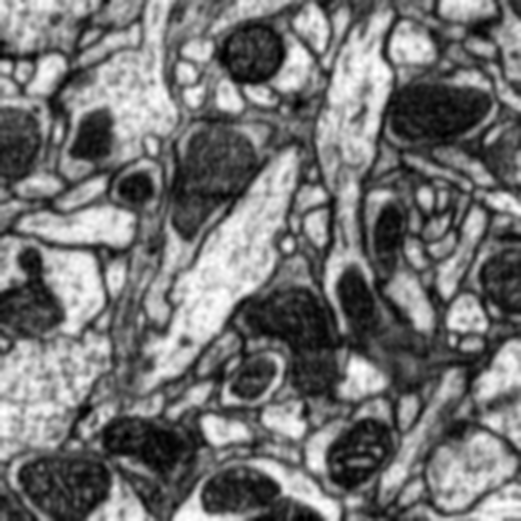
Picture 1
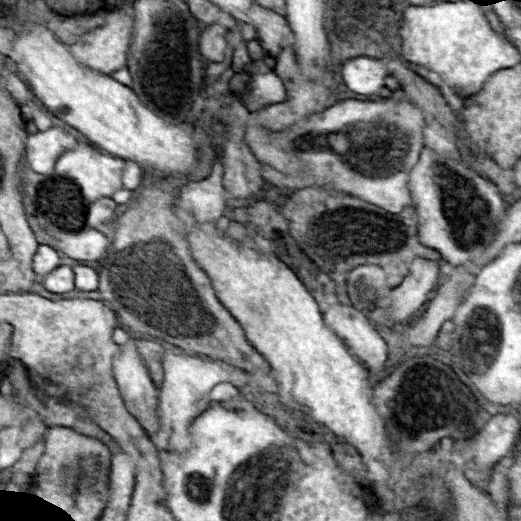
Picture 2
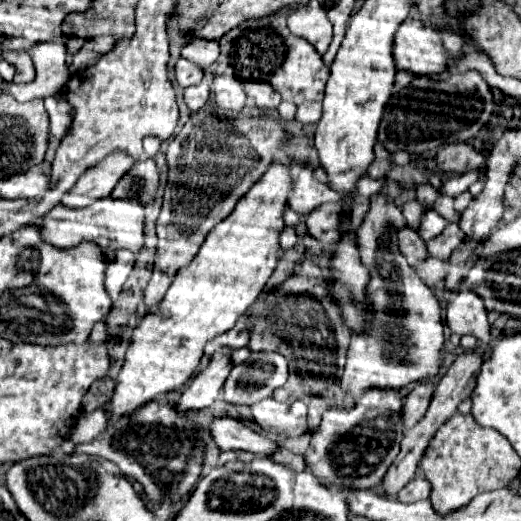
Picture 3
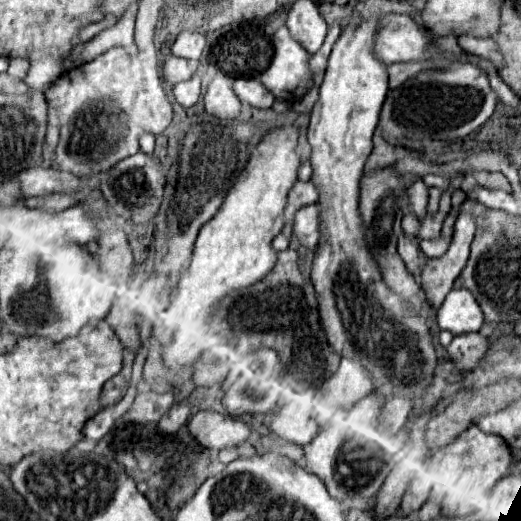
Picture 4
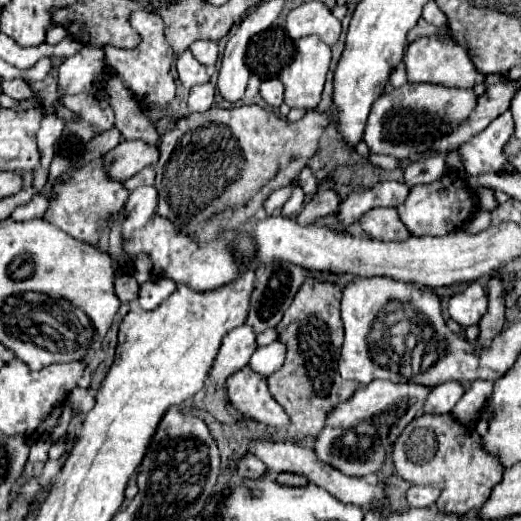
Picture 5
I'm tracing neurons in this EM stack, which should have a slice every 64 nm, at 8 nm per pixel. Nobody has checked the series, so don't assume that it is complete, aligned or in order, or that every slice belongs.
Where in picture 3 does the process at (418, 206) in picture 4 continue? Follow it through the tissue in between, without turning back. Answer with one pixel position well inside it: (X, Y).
(426, 195)

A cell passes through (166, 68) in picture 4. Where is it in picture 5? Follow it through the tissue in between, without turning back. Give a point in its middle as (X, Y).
(191, 72)

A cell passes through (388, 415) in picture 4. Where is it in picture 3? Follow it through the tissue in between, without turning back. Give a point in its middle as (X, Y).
(416, 406)

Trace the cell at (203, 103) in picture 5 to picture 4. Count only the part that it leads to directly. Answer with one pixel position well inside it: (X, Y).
(188, 93)

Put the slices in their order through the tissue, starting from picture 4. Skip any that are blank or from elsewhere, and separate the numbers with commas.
4, 1, 3, 2, 5

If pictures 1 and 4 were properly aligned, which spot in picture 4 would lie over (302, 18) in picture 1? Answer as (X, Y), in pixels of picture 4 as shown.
(296, 15)

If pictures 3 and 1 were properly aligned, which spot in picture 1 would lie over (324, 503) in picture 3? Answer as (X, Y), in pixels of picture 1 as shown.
(324, 503)

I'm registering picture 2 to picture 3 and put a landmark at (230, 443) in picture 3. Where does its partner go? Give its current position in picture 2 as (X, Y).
(428, 338)

